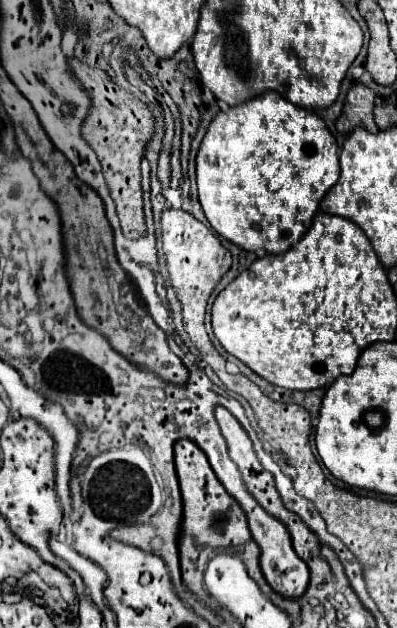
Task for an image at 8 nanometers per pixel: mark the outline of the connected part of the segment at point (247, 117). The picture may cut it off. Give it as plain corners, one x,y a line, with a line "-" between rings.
265,91
241,105
235,105
235,107
229,107
227,111
219,111
203,141
201,141
201,147
197,151
197,189
199,189
199,203
203,207
203,213
207,217
207,221
211,223
211,227
221,235
225,237
227,241
247,249
247,251
265,251
265,253
283,253
285,249
291,249
303,235
305,235
305,229
309,229
311,225
311,219
313,219
313,213
317,213
319,209
319,203
321,203
321,197
337,183
339,179
339,147
337,147
337,141
335,137
331,135
331,131
327,129
327,125
323,123
321,117
317,117
313,111
305,109
305,107
299,107
299,105
293,105
291,101
287,101
285,97
281,97
279,93
275,91

